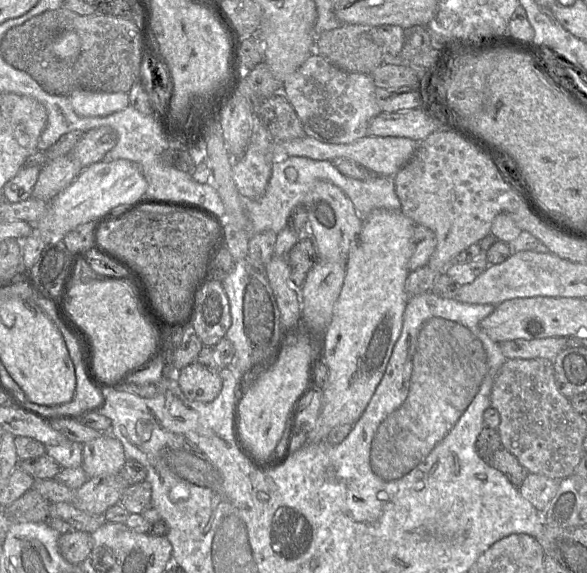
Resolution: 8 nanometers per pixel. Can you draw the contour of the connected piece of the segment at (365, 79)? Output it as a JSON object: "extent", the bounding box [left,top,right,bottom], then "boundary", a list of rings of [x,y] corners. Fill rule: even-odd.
{"extent":[282,54,381,144],"boundary":[[[312,54],[282,83],[282,92],[292,105],[307,136],[328,144],[348,144],[366,136],[368,123],[381,113],[371,74],[344,71],[318,54]]]}

